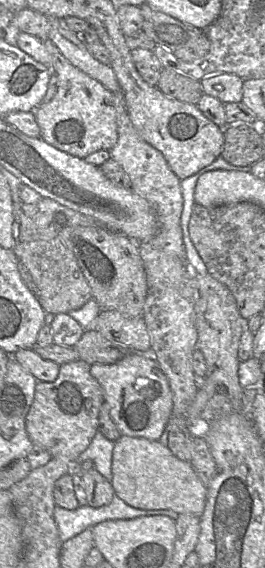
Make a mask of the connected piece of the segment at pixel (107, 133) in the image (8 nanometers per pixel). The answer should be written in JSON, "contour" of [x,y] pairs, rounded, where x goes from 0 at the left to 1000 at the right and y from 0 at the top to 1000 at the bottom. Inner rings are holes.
{"contour":[[[189,69],[162,72],[192,100],[192,123],[215,136],[215,162],[181,181],[147,183],[128,194],[151,241],[306,280],[370,264],[415,266],[445,245],[426,164],[260,111]]]}

